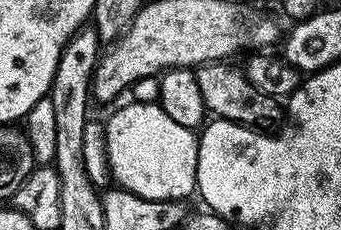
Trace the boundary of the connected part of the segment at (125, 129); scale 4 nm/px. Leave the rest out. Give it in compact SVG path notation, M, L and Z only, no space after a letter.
M129 103L123 109L118 109L106 121L106 161L110 164L110 173L115 177L117 184L123 189L132 191L136 195L140 195L144 199L164 199L165 201L182 201L186 199L189 193L195 192L198 183L198 137L195 130L188 127L180 127L180 123L175 123L170 116L162 110L161 104L140 105L137 103Z

